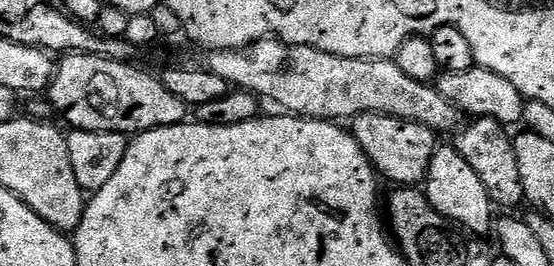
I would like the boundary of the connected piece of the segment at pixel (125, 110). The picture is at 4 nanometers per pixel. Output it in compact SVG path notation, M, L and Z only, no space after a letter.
M66 54L59 59L56 75L46 91L52 106L73 130L118 132L135 136L147 130L179 126L190 108L159 77L136 66L115 62L99 54Z

